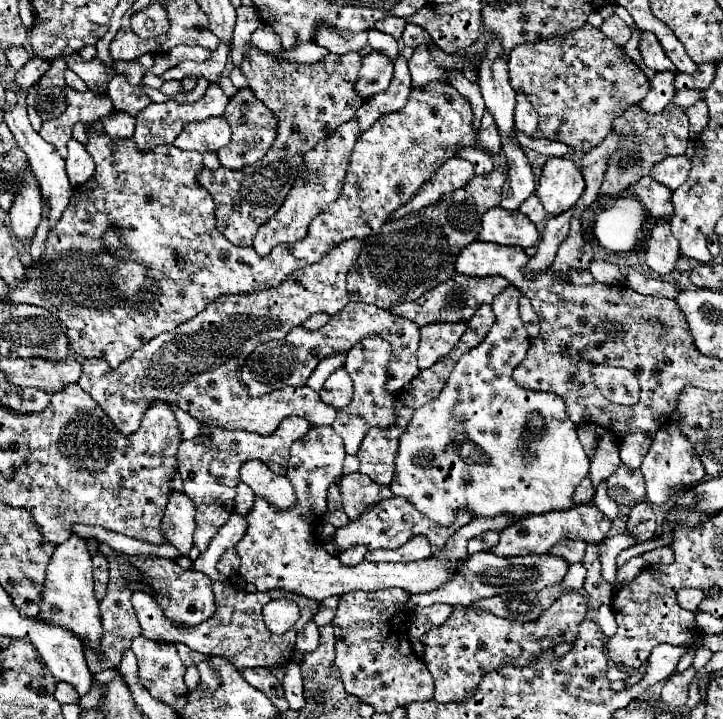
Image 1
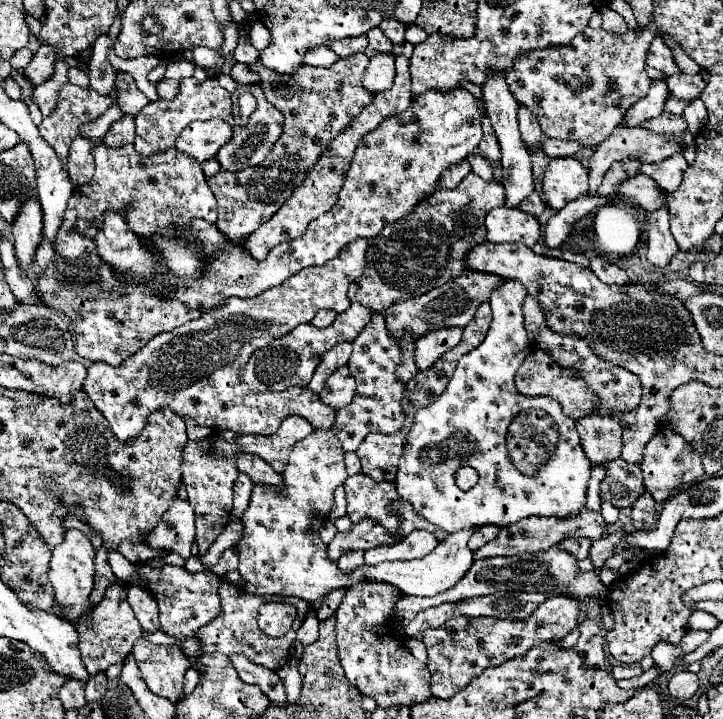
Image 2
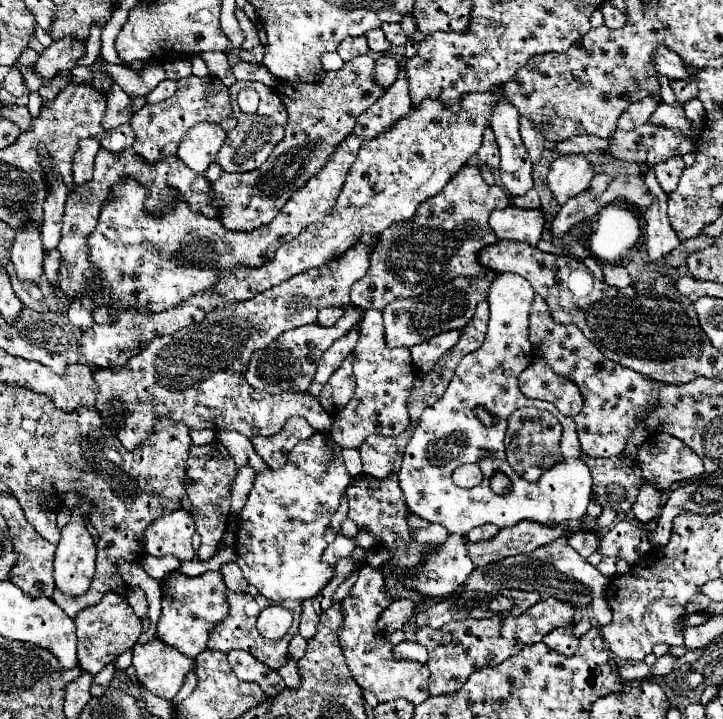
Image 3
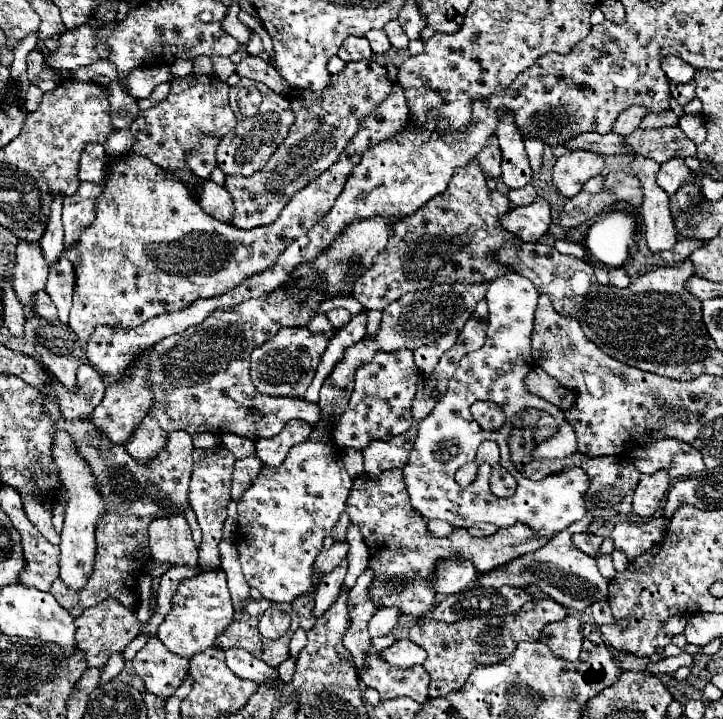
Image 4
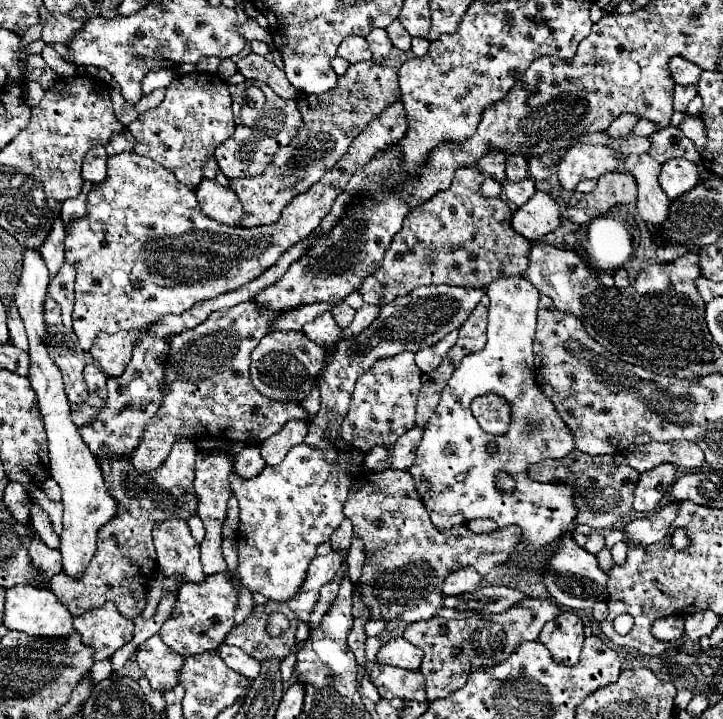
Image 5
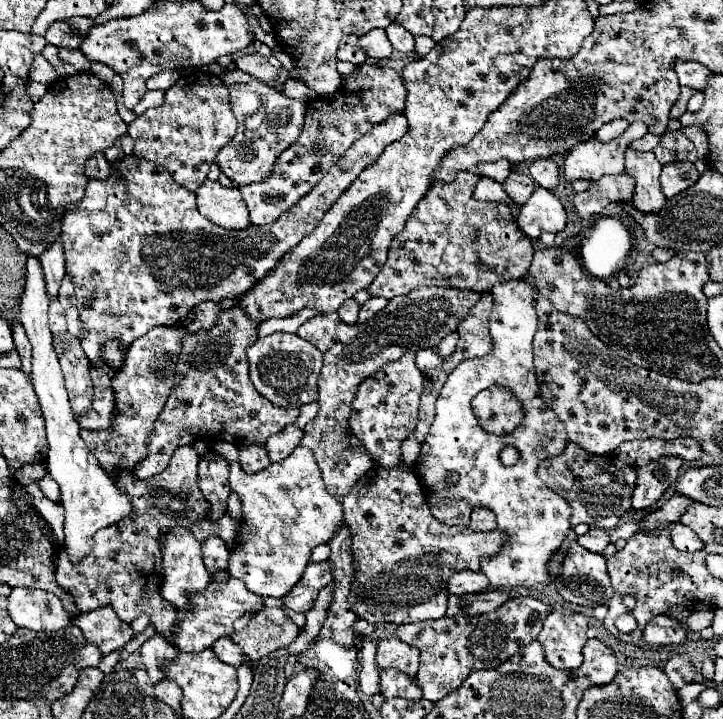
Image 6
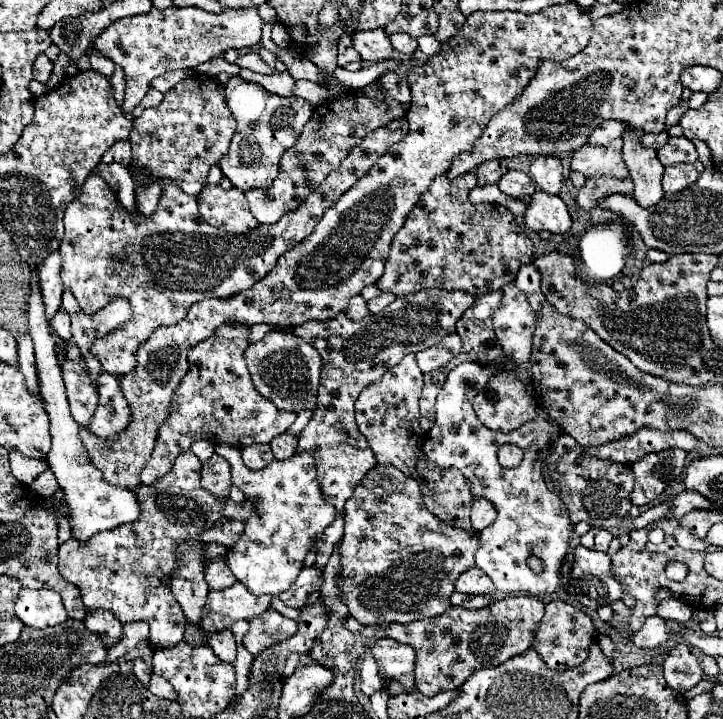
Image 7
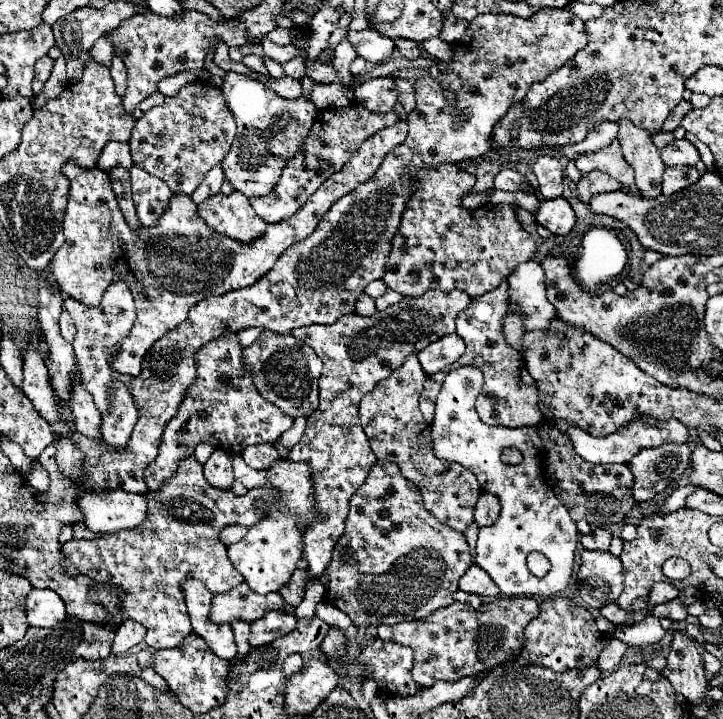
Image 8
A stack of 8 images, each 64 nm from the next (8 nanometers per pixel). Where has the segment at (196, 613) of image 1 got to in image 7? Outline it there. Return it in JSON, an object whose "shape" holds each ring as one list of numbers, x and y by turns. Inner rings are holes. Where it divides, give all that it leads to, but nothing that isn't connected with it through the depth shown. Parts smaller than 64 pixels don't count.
{"shape":[[234,582,232,588,210,590,200,624,188,622,184,640,192,646,202,644,204,636,228,630,234,622,260,616,268,608,270,608,270,596,256,596,248,592,240,582],[92,610,88,612,88,616,82,620,84,626,88,626,88,630,96,636,100,636,106,644,106,648,114,646,122,636,122,622,116,620,116,616,112,616,112,612,108,610]]}

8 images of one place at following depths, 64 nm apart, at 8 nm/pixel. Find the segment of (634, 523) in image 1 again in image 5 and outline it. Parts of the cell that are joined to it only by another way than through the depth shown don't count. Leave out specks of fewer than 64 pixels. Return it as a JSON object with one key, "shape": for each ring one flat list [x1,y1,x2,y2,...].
{"shape":[[660,464,652,472,642,472,634,490,634,510,652,512,660,504,662,496,676,480,676,468,672,464]]}

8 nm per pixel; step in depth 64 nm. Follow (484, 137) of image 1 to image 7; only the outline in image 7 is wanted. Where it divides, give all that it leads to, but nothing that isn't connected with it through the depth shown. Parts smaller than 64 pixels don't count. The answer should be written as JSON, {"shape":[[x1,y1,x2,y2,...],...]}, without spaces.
{"shape":[[488,160,484,164,480,164,476,168,476,178,478,178,478,186,484,184,496,184,500,180,500,176,504,176,504,172,508,172,506,162,502,160]]}

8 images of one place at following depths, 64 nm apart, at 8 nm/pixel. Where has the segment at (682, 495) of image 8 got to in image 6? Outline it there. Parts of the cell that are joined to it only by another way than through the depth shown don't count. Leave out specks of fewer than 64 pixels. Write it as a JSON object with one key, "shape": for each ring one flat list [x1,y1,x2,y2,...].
{"shape":[[634,520,620,525,613,533,610,534,610,542,615,543,621,538,625,540,630,538,639,531,640,522,641,520]]}

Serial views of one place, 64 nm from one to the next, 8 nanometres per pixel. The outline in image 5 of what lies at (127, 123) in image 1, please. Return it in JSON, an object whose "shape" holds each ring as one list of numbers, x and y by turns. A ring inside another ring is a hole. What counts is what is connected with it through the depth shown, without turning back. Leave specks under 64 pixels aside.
{"shape":[[116,134,112,136,110,140,110,146,106,148,106,152,112,156,112,154,120,154,120,152,126,152,130,146,132,146,132,138,128,134],[112,146,112,148,110,148],[114,150,114,152,112,152]]}

